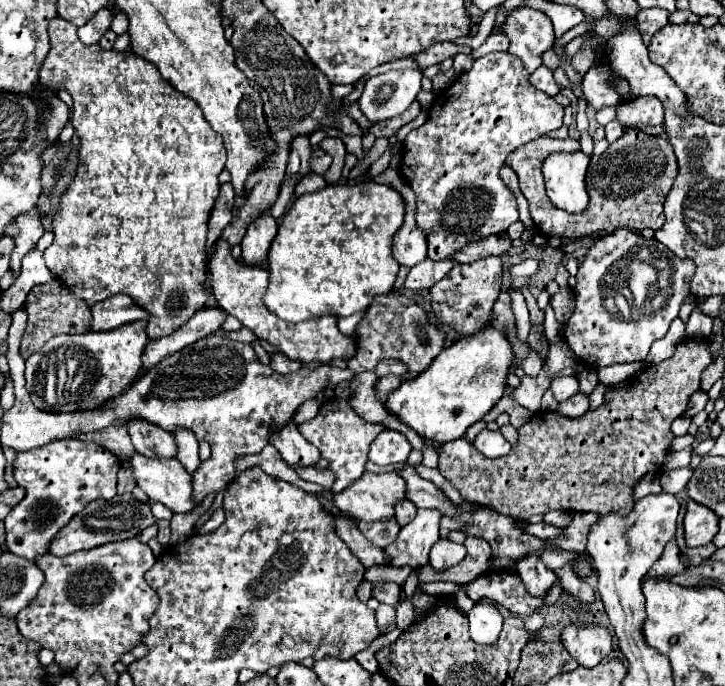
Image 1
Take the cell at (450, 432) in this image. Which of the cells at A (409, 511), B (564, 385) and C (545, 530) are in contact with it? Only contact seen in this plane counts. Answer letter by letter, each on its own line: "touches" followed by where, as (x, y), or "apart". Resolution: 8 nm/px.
A: apart
B: apart
C: apart

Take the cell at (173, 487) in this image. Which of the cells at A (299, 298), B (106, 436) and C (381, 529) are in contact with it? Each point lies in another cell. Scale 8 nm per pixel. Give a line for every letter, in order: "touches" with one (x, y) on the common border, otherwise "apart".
A: apart
B: touches (127, 456)
C: apart

